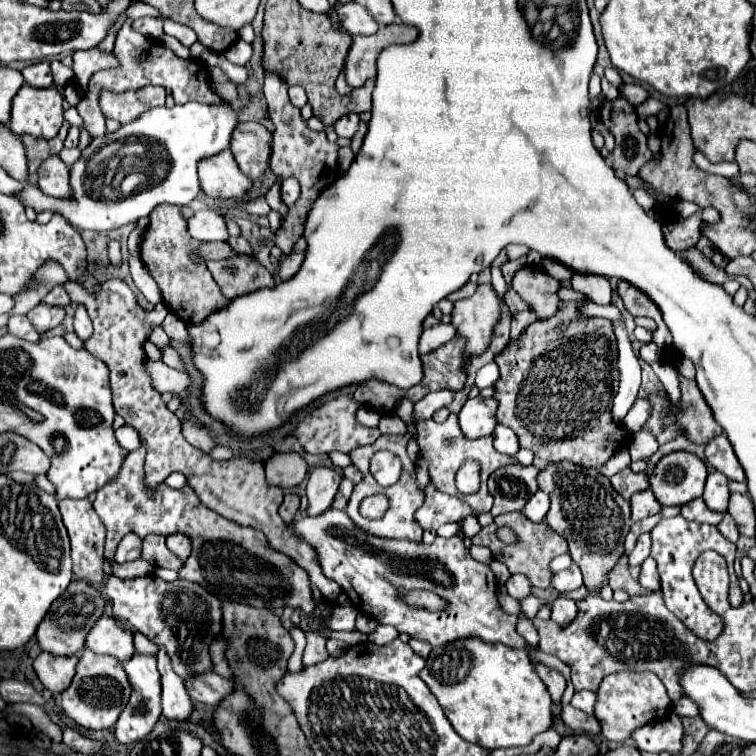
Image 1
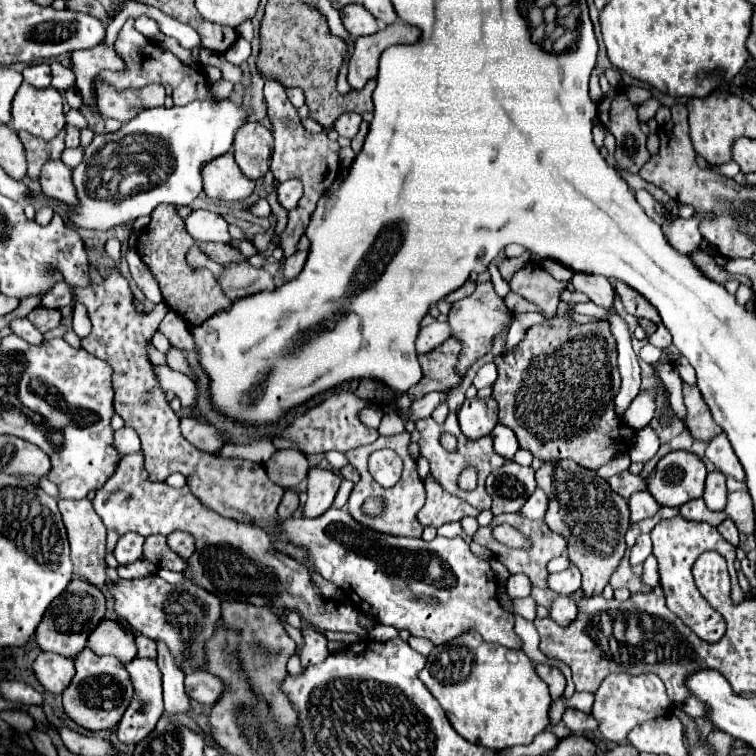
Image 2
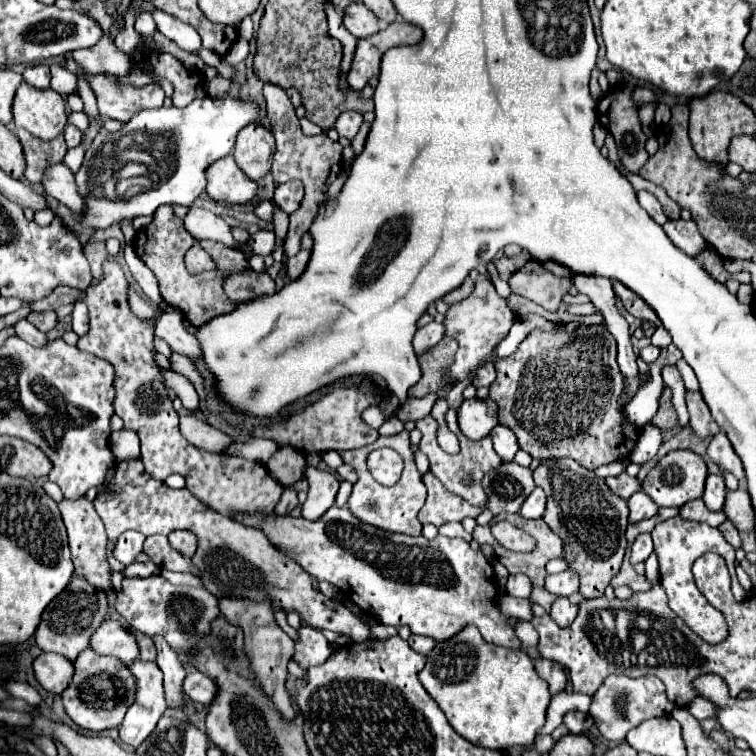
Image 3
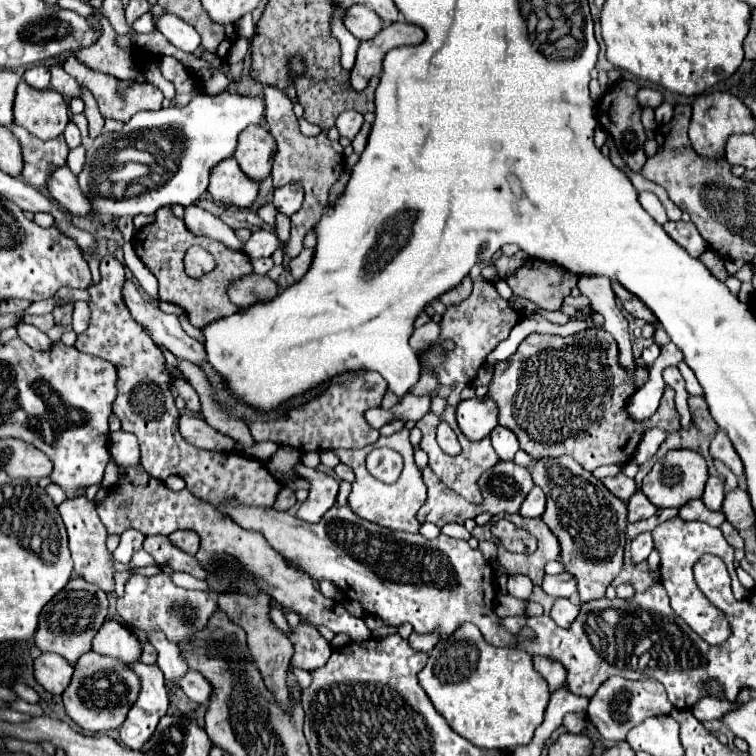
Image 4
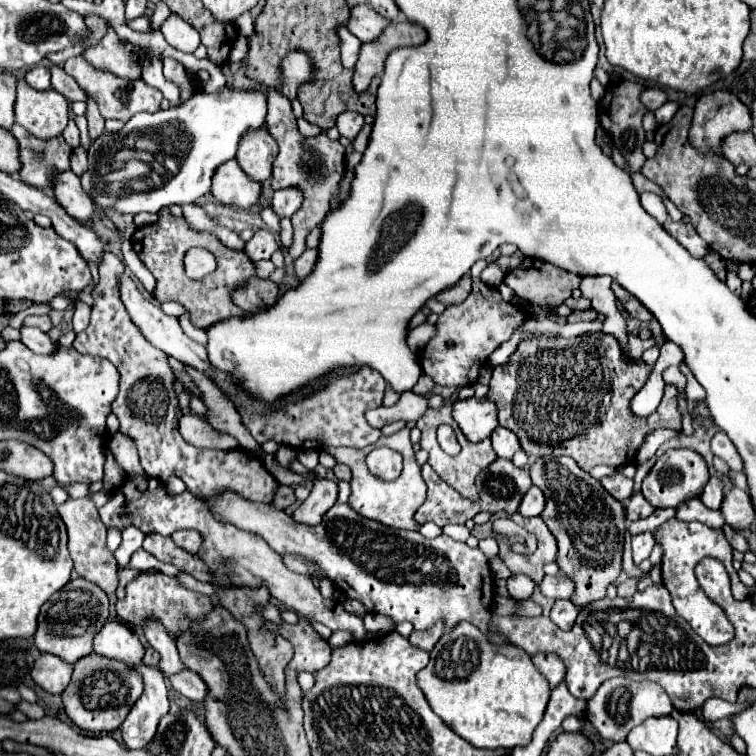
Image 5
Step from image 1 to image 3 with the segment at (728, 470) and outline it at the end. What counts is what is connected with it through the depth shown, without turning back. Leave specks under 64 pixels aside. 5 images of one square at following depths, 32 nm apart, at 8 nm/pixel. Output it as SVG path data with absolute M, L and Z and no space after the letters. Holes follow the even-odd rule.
M718 432L710 446L708 446L708 456L718 464L722 466L724 470L732 472L736 478L744 478L744 468L742 468L742 462L738 458L738 454L734 452L728 436L724 432Z

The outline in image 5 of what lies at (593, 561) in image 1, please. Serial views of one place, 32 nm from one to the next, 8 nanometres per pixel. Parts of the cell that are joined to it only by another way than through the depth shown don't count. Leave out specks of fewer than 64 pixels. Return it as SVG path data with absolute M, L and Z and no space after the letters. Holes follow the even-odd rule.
M542 456L530 464L532 484L546 496L542 518L558 542L556 564L560 572L574 582L572 602L586 606L606 596L606 588L618 578L622 570L622 546L624 546L624 506L612 500L604 492L602 484L588 472L578 468L572 458L566 456Z

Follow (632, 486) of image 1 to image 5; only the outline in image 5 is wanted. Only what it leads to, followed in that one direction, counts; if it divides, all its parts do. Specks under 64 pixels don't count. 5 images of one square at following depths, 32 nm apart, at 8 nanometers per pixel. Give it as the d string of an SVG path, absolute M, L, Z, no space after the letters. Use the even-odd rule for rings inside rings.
M616 472L616 474L612 474L612 476L604 476L604 478L600 478L600 484L606 488L606 492L610 494L610 496L614 496L618 502L622 502L622 500L626 500L628 496L632 496L632 480L630 478L626 478L624 474L620 474L620 472Z

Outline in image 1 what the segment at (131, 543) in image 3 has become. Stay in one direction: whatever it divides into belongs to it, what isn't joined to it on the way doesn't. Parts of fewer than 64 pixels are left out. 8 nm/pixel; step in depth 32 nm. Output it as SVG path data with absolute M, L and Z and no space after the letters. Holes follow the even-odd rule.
M130 532L130 534L126 534L126 536L120 540L120 544L118 544L118 548L116 548L116 554L114 554L114 560L116 560L118 564L138 560L138 558L140 558L140 548L142 548L142 538Z

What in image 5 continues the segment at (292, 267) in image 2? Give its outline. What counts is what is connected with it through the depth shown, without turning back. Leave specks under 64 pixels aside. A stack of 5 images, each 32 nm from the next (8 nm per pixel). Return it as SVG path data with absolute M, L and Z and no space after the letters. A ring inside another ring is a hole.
M308 248L308 250L304 252L304 256L300 256L300 258L294 262L296 276L298 276L300 280L304 280L304 278L308 276L308 272L314 270L316 260L318 260L318 252L316 252L316 248Z

